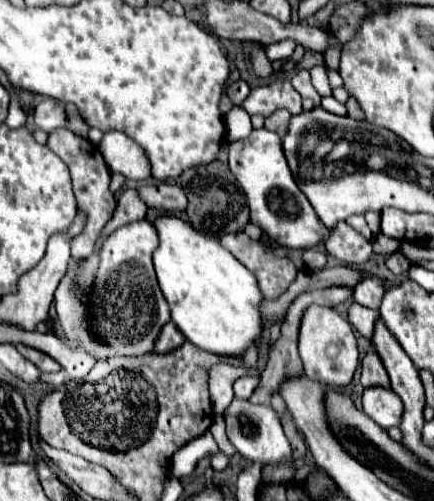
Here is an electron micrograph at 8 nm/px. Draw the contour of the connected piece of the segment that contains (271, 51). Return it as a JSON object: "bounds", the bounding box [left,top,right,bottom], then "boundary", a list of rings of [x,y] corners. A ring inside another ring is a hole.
{"bounds":[265,41,295,61],"boundary":[[[279,41],[279,43],[273,43],[273,45],[267,45],[265,53],[269,57],[269,61],[275,61],[275,59],[289,59],[295,51],[295,43],[293,41]]]}

